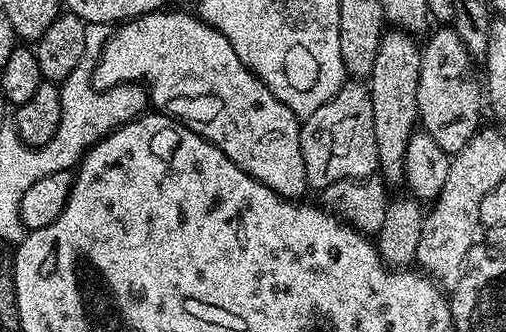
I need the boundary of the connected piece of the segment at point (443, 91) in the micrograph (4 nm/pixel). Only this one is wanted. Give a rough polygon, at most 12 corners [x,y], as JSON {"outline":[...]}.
{"outline":[[454,27],[421,48],[418,123],[454,154],[479,131],[485,92]]}

